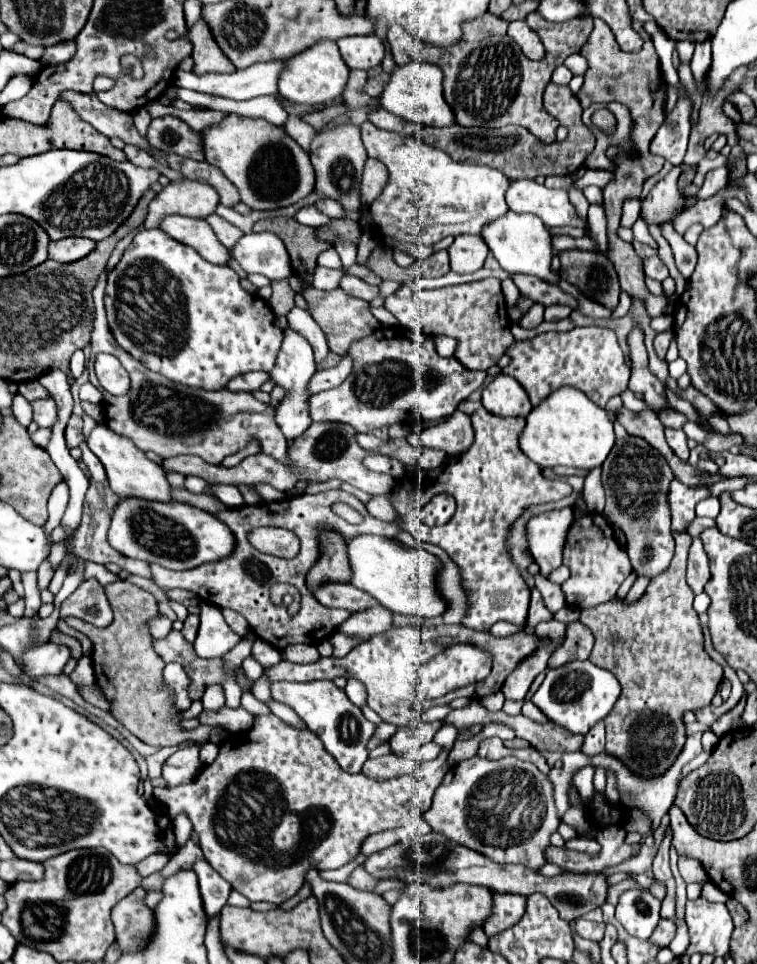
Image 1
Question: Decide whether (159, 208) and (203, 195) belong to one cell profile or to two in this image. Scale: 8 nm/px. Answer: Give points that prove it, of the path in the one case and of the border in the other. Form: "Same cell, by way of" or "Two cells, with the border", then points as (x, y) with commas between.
Same cell, by way of (181, 199)

